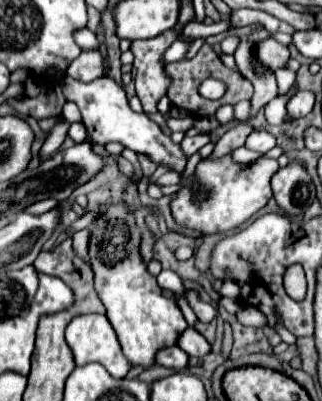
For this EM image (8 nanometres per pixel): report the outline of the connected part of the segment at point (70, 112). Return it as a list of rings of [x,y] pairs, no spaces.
[[[66,102],[62,109],[62,116],[69,122],[83,122],[81,113],[73,102]]]

